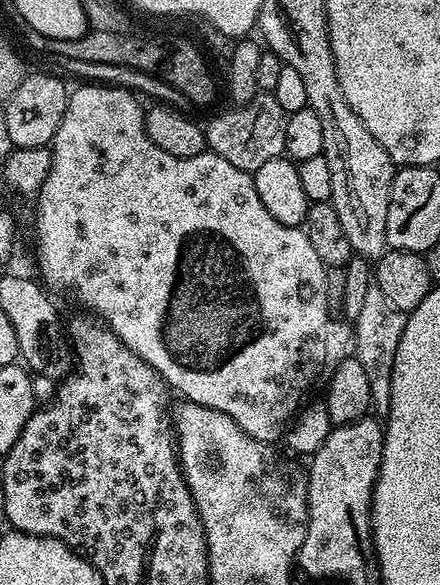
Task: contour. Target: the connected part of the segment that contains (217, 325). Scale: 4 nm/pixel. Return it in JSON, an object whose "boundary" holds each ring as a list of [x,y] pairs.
{"boundary":[[[85,82],[69,93],[69,101],[65,107],[63,118],[59,122],[59,130],[53,135],[51,141],[51,170],[35,197],[35,203],[37,203],[37,268],[41,271],[42,277],[40,276],[40,279],[43,281],[44,287],[54,293],[74,292],[79,303],[86,304],[90,308],[90,310],[88,309],[90,313],[100,317],[132,352],[139,354],[139,358],[143,358],[143,362],[151,365],[174,393],[176,393],[175,391],[182,392],[188,403],[207,406],[211,410],[219,410],[230,416],[251,438],[261,440],[264,444],[273,444],[280,436],[286,435],[291,421],[298,415],[299,409],[302,407],[303,401],[301,399],[304,398],[305,391],[316,382],[317,375],[320,374],[321,367],[325,364],[325,355],[329,352],[329,304],[331,304],[331,297],[327,265],[321,261],[319,254],[315,254],[315,246],[311,246],[306,232],[301,228],[283,226],[283,222],[275,222],[275,218],[271,218],[267,206],[263,206],[263,202],[259,198],[259,190],[255,190],[255,182],[250,173],[239,170],[239,166],[231,166],[231,162],[227,162],[227,158],[219,158],[214,152],[208,150],[191,158],[175,158],[175,154],[167,154],[167,150],[159,150],[159,146],[155,146],[155,142],[151,142],[151,138],[147,138],[147,130],[141,130],[141,124],[141,116],[133,100],[119,91],[108,90],[104,83]]]}

